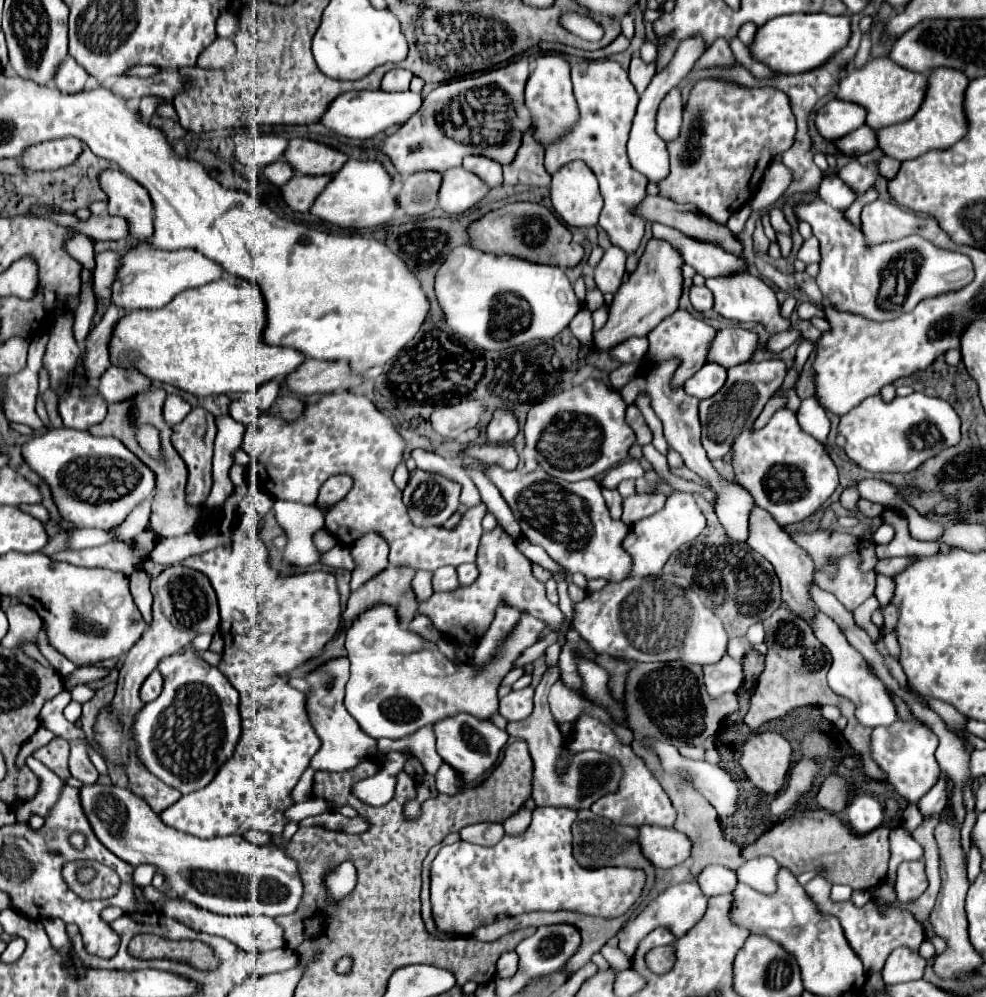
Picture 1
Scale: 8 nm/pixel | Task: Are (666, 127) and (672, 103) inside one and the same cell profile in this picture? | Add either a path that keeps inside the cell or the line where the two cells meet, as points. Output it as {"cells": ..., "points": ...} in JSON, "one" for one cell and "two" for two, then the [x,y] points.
{"cells":"one","points":[[673,115]]}

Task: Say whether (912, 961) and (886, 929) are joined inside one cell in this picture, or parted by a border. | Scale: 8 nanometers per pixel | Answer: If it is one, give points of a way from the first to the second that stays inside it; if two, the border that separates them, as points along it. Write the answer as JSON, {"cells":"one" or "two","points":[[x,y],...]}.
{"cells":"two","points":[[881,972],[888,956],[891,954],[893,950],[899,947],[907,947],[907,949],[911,949],[911,951],[918,951]]}

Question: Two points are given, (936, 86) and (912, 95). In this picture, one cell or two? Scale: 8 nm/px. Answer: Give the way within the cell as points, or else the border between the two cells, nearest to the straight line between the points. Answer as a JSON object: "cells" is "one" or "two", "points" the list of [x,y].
{"cells":"two","points":[[874,130],[908,121],[911,117],[915,116],[915,113],[920,109],[920,104],[923,102],[924,92],[927,90],[926,74]]}

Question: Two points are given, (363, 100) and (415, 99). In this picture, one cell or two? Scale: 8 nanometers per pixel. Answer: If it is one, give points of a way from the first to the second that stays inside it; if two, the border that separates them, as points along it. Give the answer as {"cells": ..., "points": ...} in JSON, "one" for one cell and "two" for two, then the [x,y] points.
{"cells":"one","points":[[389,106]]}

